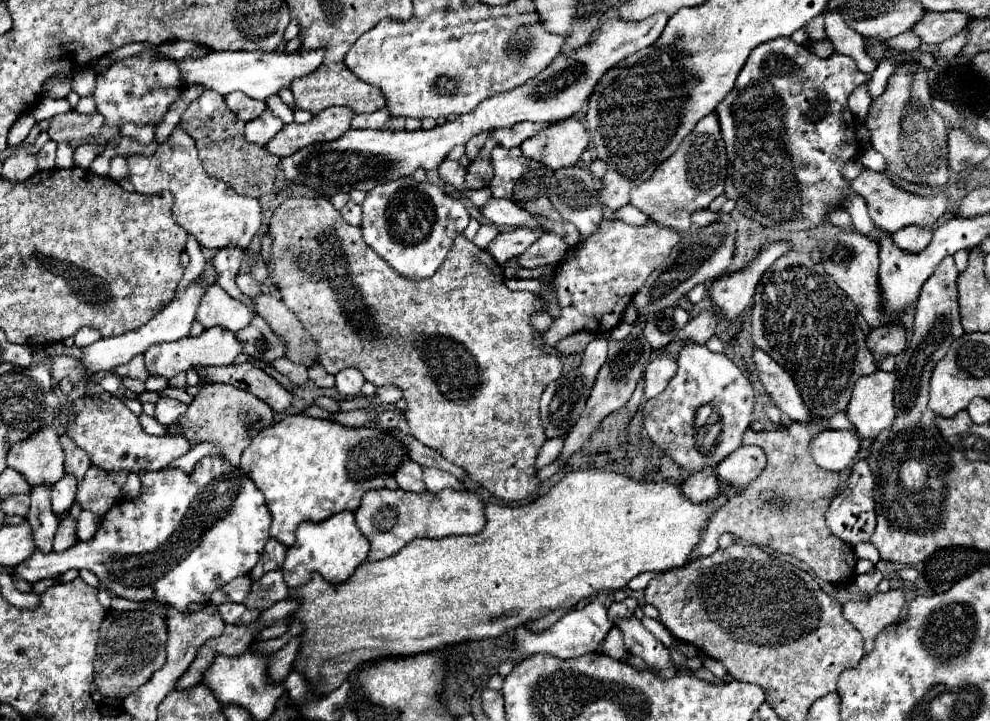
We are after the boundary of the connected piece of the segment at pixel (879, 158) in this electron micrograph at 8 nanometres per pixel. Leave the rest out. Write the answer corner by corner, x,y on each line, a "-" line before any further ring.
867,147
862,151
860,161
865,167
876,172
883,172
886,165
884,157
872,147

